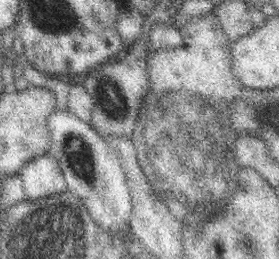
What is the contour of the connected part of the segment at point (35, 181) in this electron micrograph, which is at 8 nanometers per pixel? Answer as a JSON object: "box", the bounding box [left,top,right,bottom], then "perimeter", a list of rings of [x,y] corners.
{"box":[18,153,66,202],"perimeter":[[[48,153],[37,155],[18,175],[23,181],[24,200],[27,202],[37,202],[66,190],[61,169],[55,157]]]}

